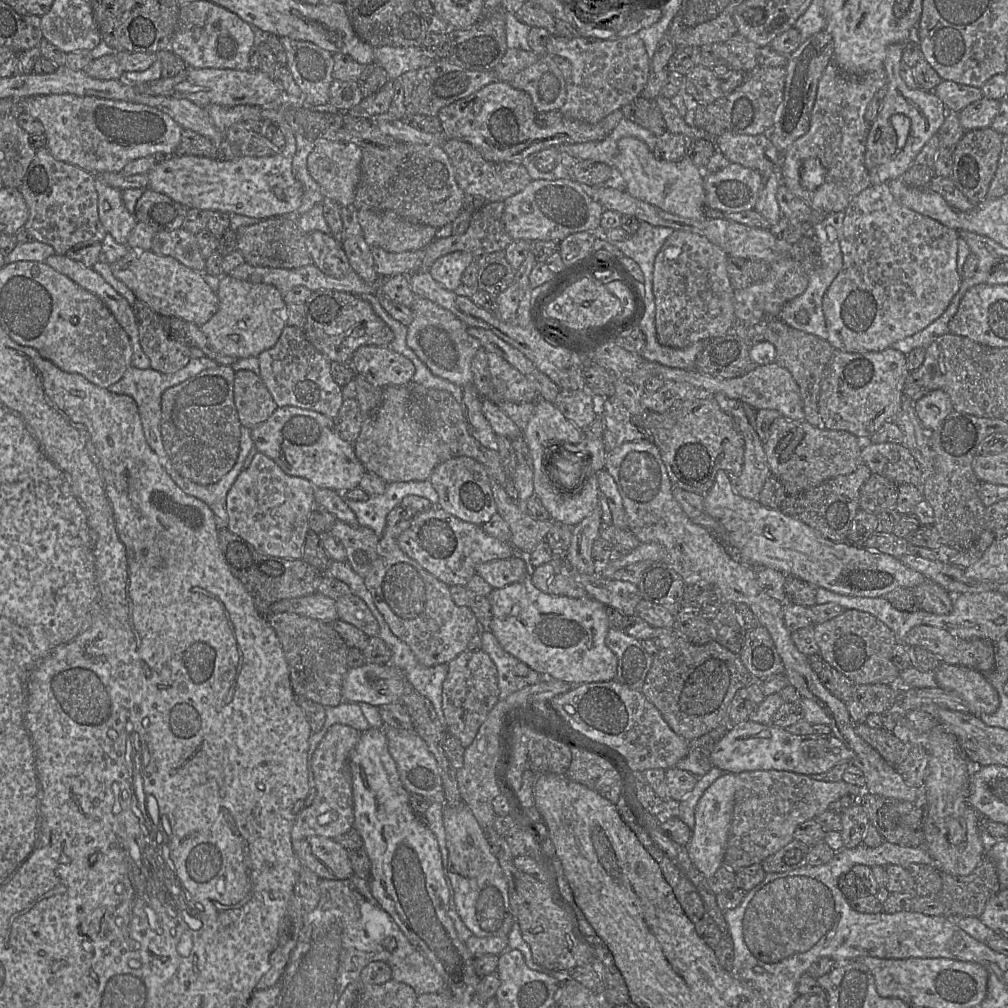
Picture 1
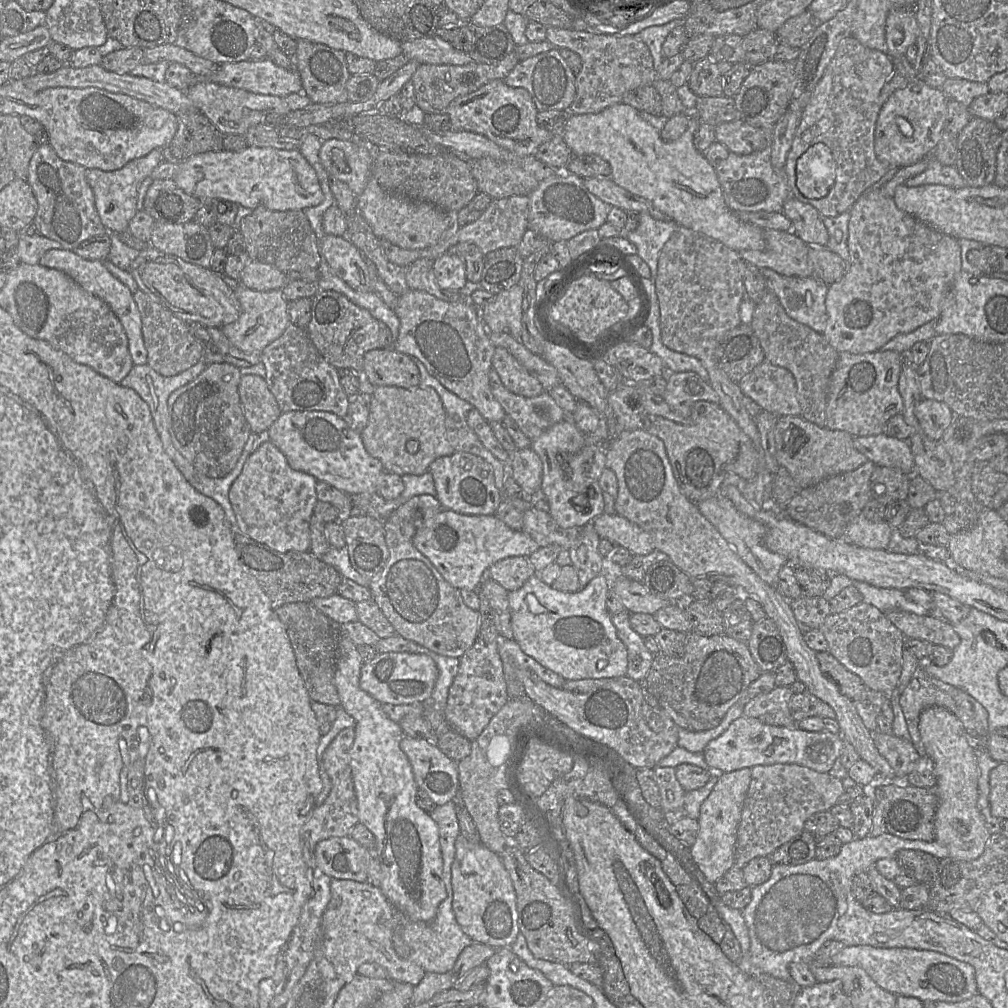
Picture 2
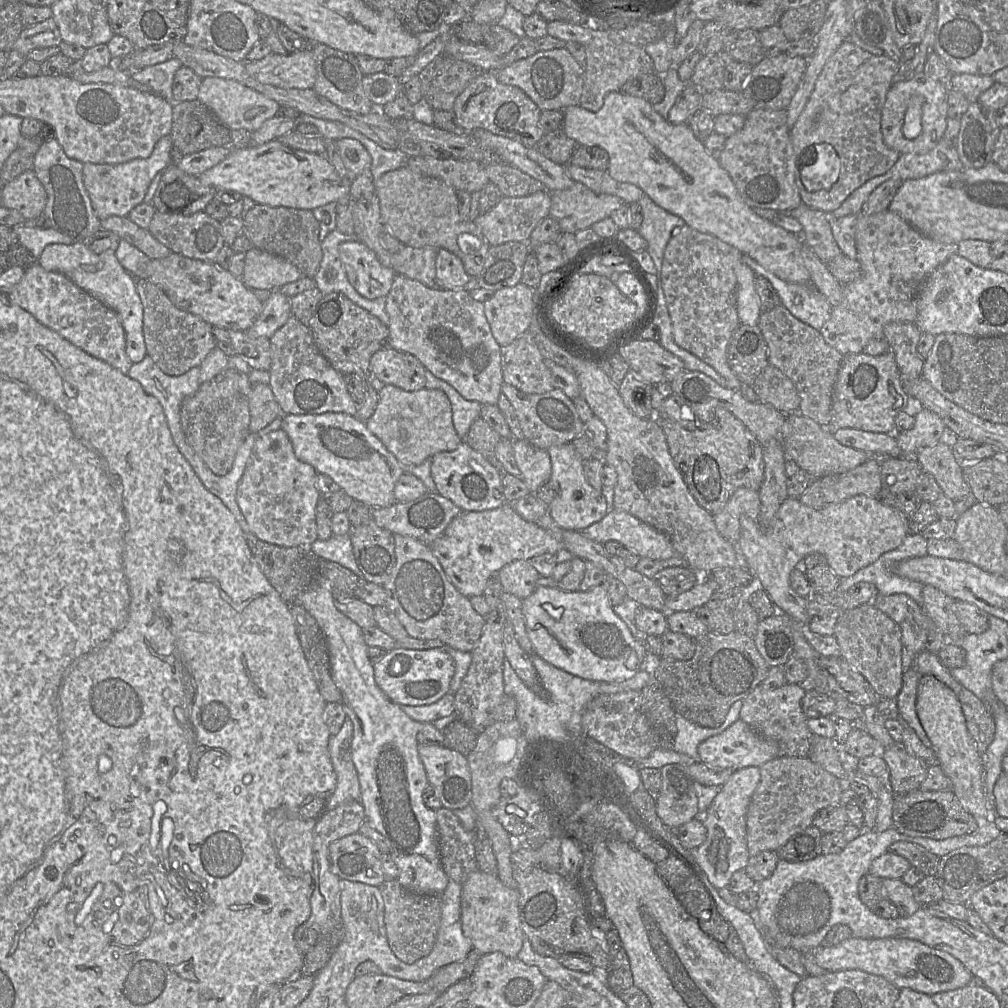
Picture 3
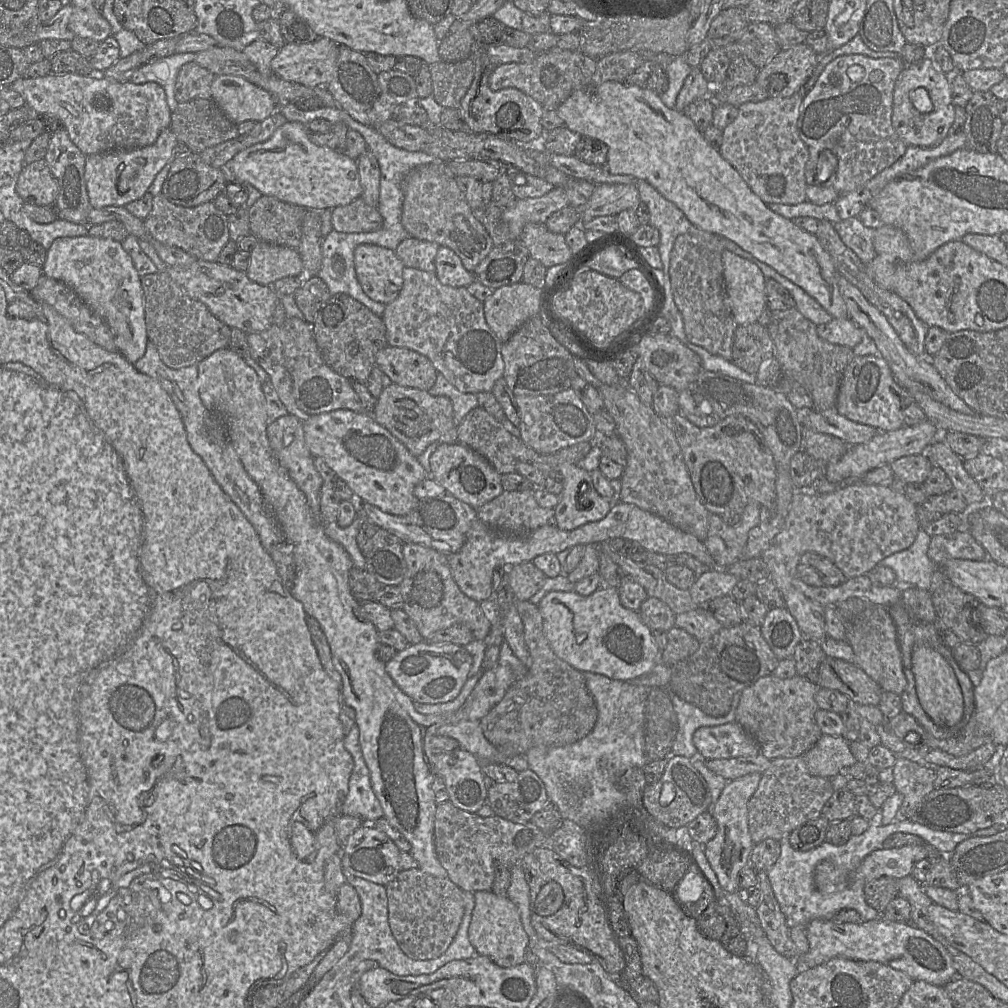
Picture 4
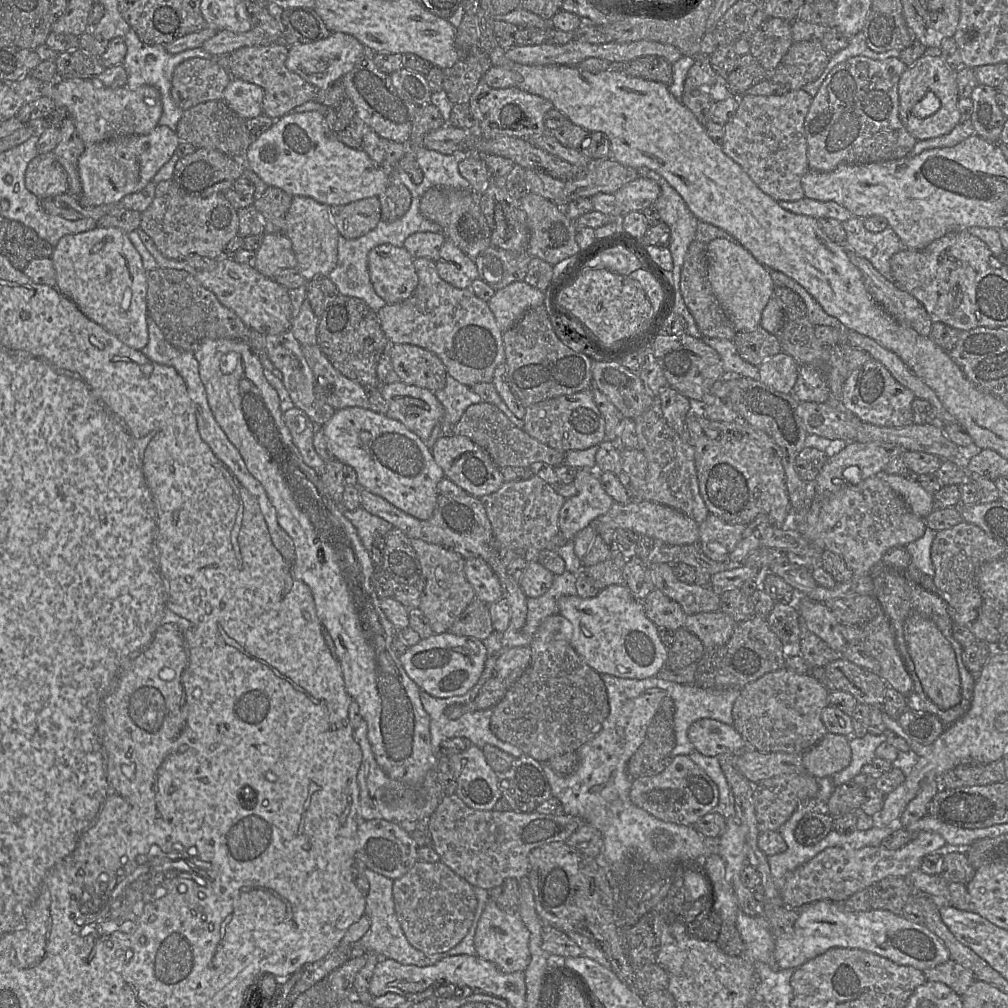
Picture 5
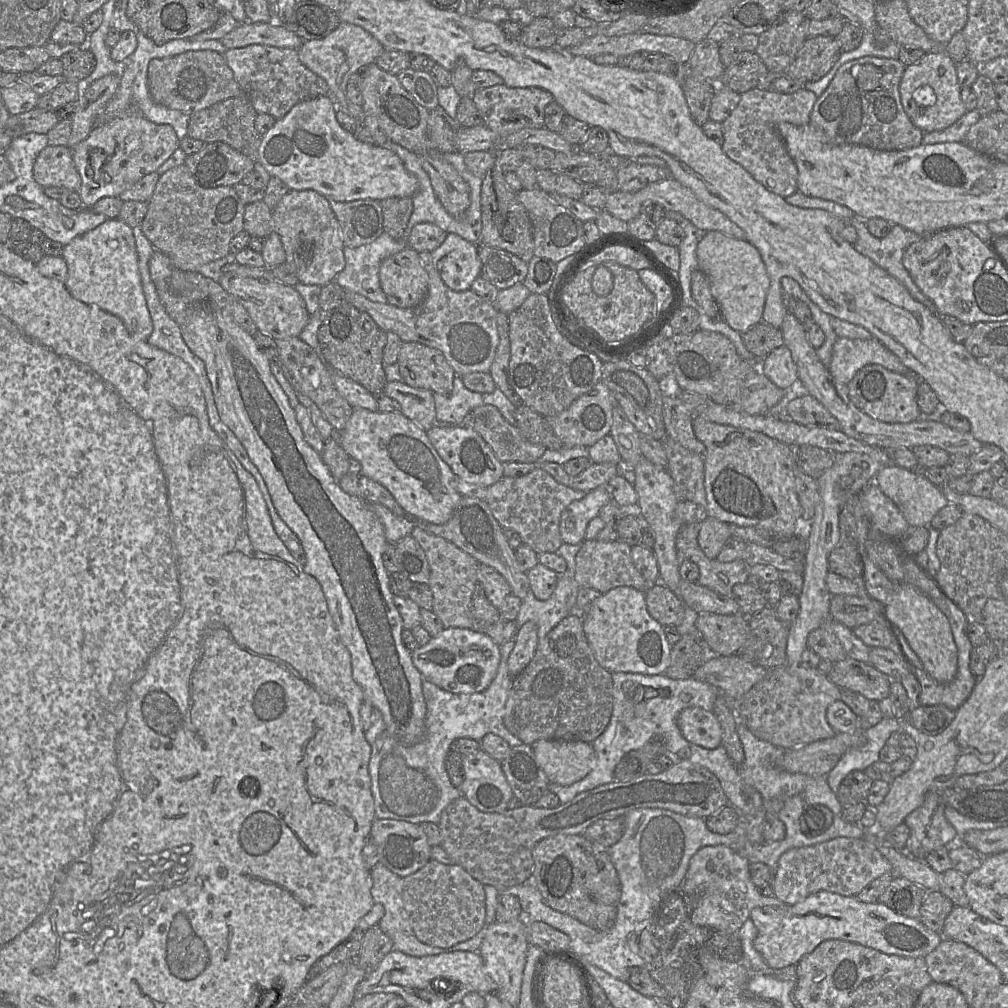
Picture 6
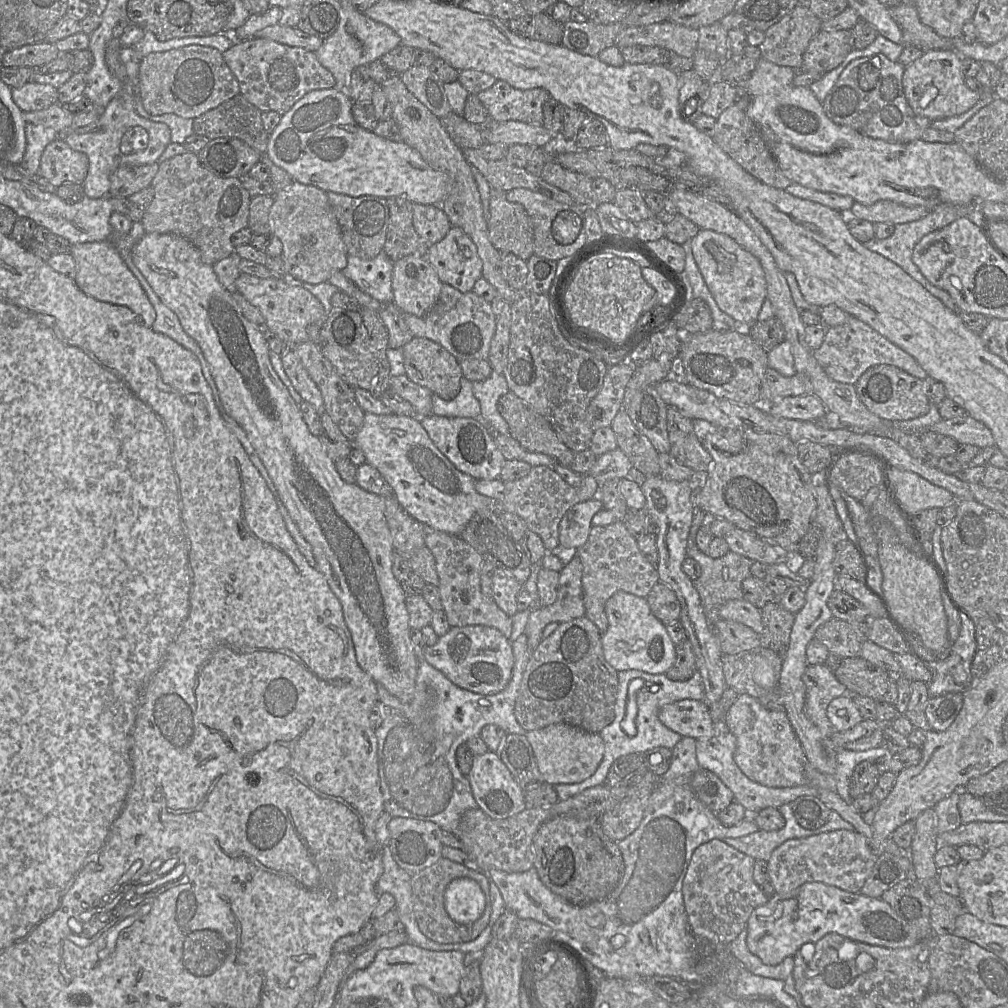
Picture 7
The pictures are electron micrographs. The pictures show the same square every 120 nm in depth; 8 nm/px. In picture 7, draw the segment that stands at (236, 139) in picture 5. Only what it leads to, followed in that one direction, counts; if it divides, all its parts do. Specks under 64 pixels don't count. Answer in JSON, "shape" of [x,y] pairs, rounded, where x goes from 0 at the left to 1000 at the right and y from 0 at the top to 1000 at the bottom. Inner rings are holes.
{"shape":[[[236,93],[216,106],[191,118],[192,133],[206,139],[235,137],[264,154],[267,132],[262,128],[260,112]]]}

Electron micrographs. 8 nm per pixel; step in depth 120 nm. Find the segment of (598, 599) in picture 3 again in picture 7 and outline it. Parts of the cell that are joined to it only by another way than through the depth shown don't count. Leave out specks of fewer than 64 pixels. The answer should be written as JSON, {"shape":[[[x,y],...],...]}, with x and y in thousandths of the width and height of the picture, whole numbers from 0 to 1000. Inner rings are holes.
{"shape":[[[619,586],[609,588],[599,600],[603,623],[597,628],[599,652],[612,666],[635,665],[643,669],[661,669],[671,655],[671,640],[661,621],[647,608],[641,593]]]}

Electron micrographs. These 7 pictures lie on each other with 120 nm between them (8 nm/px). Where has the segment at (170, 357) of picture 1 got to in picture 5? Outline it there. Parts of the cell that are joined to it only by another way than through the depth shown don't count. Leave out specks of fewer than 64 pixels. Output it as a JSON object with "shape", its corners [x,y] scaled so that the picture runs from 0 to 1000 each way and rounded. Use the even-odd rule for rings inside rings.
{"shape":[[[156,266],[146,270],[146,313],[161,328],[164,336],[177,347],[192,350],[206,336],[238,336],[246,325],[232,309],[220,303],[211,290],[203,286],[193,273],[183,268]]]}

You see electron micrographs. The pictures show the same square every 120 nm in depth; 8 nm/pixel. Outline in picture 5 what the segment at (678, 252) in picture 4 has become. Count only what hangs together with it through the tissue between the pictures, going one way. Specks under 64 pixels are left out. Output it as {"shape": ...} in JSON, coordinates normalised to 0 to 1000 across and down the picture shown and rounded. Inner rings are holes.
{"shape":[[[688,238],[679,255],[675,274],[675,289],[694,329],[704,335],[727,337],[729,326],[711,299],[701,274],[701,242]]]}

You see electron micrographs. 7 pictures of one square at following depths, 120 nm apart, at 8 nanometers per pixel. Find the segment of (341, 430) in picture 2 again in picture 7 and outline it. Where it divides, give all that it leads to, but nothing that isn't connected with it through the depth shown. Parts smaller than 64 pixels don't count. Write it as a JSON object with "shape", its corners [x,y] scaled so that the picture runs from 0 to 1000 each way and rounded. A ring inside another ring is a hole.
{"shape":[[[362,409],[360,422],[349,441],[360,448],[363,459],[378,469],[398,502],[429,525],[456,531],[474,506],[494,507],[493,497],[471,486],[472,475],[455,467],[431,441],[414,413]]]}

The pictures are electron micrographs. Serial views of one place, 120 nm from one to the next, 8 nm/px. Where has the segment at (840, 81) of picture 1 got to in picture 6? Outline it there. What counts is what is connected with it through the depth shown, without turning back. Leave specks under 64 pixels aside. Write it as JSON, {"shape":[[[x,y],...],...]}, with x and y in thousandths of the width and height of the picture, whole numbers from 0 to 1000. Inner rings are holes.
{"shape":[[[856,56],[838,63],[810,99],[804,122],[815,128],[829,144],[853,144],[873,150],[900,149],[914,144],[917,131],[904,121],[894,101],[893,81],[898,67],[891,59],[870,56]],[[860,63],[877,71],[871,87],[866,90],[855,89],[849,82],[850,71]]]}

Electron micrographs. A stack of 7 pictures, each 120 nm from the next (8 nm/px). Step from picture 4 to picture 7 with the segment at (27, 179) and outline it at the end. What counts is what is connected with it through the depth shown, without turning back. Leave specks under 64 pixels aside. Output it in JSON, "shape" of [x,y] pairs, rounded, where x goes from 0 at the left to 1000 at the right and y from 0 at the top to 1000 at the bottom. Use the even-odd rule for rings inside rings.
{"shape":[[[63,138],[49,142],[40,160],[39,177],[54,186],[83,183],[88,169],[85,153],[72,149]]]}

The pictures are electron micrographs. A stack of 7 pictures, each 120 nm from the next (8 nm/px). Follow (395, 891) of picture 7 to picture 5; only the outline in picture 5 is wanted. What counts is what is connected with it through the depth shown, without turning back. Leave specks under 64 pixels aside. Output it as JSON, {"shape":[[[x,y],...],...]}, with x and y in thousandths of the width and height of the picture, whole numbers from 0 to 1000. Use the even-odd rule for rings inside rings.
{"shape":[[[367,862],[361,863],[361,868],[366,876],[366,885],[363,890],[363,900],[362,908],[367,912],[367,921],[364,926],[352,937],[348,943],[348,950],[360,948],[364,944],[371,944],[375,946],[378,950],[390,951],[400,957],[413,957],[416,959],[422,959],[430,957],[433,954],[438,952],[441,949],[451,948],[451,947],[465,947],[471,948],[472,942],[470,939],[470,929],[474,914],[477,907],[485,893],[485,885],[476,880],[470,880],[470,885],[473,891],[473,901],[471,904],[471,909],[469,916],[465,922],[464,927],[459,931],[459,933],[453,937],[451,939],[443,944],[424,947],[417,942],[411,940],[404,933],[398,918],[395,914],[392,905],[392,896],[390,892],[390,873],[371,865]]]}

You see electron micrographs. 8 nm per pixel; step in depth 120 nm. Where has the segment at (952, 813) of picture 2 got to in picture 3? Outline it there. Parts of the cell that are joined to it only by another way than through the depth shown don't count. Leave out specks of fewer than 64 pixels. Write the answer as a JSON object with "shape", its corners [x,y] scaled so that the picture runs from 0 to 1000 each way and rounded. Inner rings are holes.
{"shape":[[[916,671],[911,679],[909,706],[913,717],[925,737],[929,757],[944,775],[944,785],[954,802],[963,808],[969,815],[970,823],[967,826],[950,829],[956,831],[956,838],[977,839],[988,832],[994,824],[988,819],[986,813],[988,806],[983,809],[979,803],[979,795],[974,784],[974,751],[969,744],[965,732],[960,726],[958,713],[953,698],[940,681],[927,671]]]}

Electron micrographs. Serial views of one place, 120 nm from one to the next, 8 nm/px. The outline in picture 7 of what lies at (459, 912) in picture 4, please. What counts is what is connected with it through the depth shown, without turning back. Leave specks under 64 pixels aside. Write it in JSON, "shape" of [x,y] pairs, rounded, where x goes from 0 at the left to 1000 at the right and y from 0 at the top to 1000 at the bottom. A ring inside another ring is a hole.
{"shape":[[[437,851],[432,857],[412,866],[408,870],[410,903],[416,923],[426,932],[438,937],[461,936],[472,932],[483,920],[488,906],[485,871],[474,863],[468,863],[445,852]],[[452,871],[467,871],[477,880],[482,893],[479,908],[468,917],[457,918],[444,908],[440,898],[440,886],[445,876]]]}

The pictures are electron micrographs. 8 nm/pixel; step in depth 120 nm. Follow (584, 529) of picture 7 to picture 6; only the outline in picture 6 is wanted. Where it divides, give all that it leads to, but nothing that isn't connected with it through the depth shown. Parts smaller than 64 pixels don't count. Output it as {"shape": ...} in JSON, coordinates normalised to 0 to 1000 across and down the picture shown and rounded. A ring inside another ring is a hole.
{"shape":[[[594,482],[583,488],[580,493],[565,499],[558,508],[556,531],[560,539],[576,540],[586,515],[593,512],[595,506],[606,496],[600,482]]]}

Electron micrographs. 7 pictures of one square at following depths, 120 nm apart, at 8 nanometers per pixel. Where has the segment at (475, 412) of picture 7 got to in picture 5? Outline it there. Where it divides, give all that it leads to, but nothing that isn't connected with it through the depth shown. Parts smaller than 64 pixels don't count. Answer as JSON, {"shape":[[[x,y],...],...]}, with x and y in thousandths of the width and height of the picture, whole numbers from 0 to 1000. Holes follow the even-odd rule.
{"shape":[[[444,370],[441,384],[433,387],[431,392],[440,404],[439,416],[448,422],[456,417],[464,403],[478,399],[477,394],[465,383],[457,381]]]}

